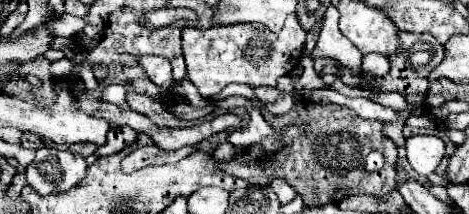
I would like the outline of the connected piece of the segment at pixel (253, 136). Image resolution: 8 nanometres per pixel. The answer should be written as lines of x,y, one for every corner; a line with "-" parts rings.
247,108
247,116
249,122
243,124
243,128
237,128
233,132
227,134
227,140
235,146
247,146
247,144
255,144
261,142
269,136
279,136
273,132
273,128
265,122
263,114
257,108

